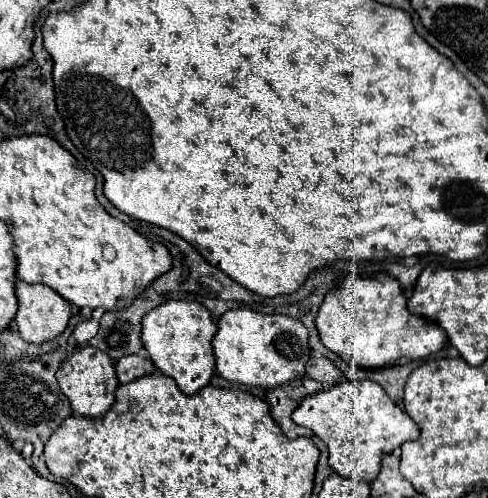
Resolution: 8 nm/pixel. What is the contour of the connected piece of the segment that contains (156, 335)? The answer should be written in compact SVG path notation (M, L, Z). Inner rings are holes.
M169 300L145 314L141 326L141 340L153 364L165 376L171 376L185 394L199 392L209 384L215 370L211 338L217 326L205 306L191 300Z

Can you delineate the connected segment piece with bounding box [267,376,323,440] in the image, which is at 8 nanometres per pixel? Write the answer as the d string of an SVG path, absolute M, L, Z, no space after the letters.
M303 376L301 380L297 380L297 386L295 384L283 384L281 388L273 388L267 392L267 402L269 402L269 408L271 408L271 416L273 420L279 424L279 428L283 430L283 434L287 438L299 438L299 436L313 436L313 432L309 432L307 428L301 428L297 424L293 424L291 420L291 412L297 408L297 404L313 394L313 392L319 392L323 390L323 384L321 382L315 382L307 376Z

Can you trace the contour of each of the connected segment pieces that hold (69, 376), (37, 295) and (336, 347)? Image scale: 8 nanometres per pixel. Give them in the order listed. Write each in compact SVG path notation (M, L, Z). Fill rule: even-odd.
M85 346L73 352L73 356L65 358L57 370L57 382L63 394L69 398L71 408L75 414L97 418L103 416L111 404L115 402L115 388L117 388L117 376L115 376L115 366L105 352Z
M17 280L15 296L19 302L19 310L15 314L15 324L17 324L17 332L21 334L23 340L33 342L33 344L41 344L41 342L53 340L55 336L59 336L67 328L67 322L71 316L71 306L67 300L57 296L57 292L53 292L49 286L25 284L23 280Z
M385 272L373 278L352 273L342 277L337 286L327 292L315 314L315 326L325 348L363 368L407 364L441 350L447 342L445 330L441 330L439 324L407 310L407 298L399 282Z

